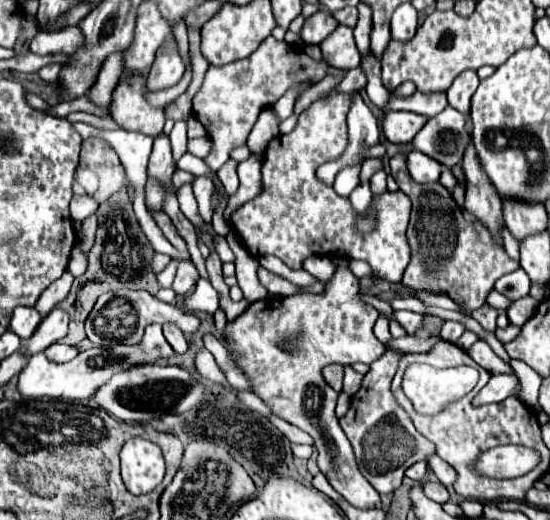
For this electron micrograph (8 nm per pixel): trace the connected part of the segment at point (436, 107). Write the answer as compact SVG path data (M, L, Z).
M391 92L390 102L384 107L384 112L389 111L410 111L418 112L418 114L424 114L428 118L440 114L444 108L446 108L446 94L422 94L422 92L416 92L414 96L407 98L401 98Z

